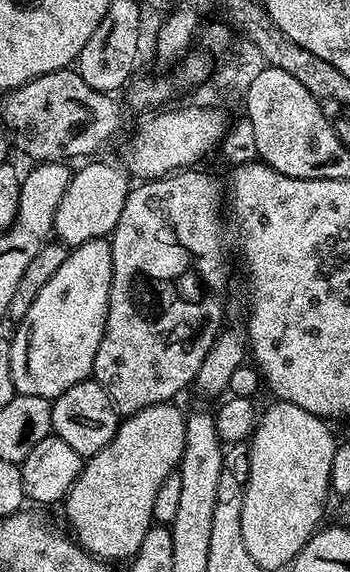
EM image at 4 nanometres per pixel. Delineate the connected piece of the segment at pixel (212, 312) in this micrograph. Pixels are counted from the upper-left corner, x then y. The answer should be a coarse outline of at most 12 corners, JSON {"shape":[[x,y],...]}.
{"shape":[[140,182],[92,367],[121,417],[175,401],[224,320],[220,184]]}

